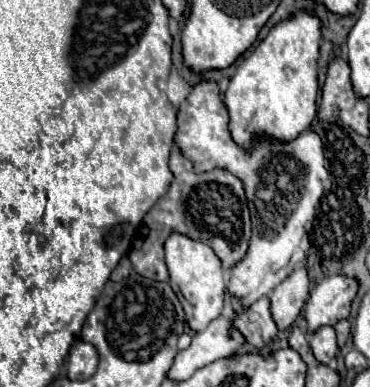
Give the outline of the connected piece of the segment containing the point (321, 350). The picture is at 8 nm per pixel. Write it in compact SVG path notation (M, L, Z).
M321 326L315 332L309 334L309 346L315 354L315 358L321 364L329 364L329 360L337 352L337 342L335 342L335 330L331 326Z

